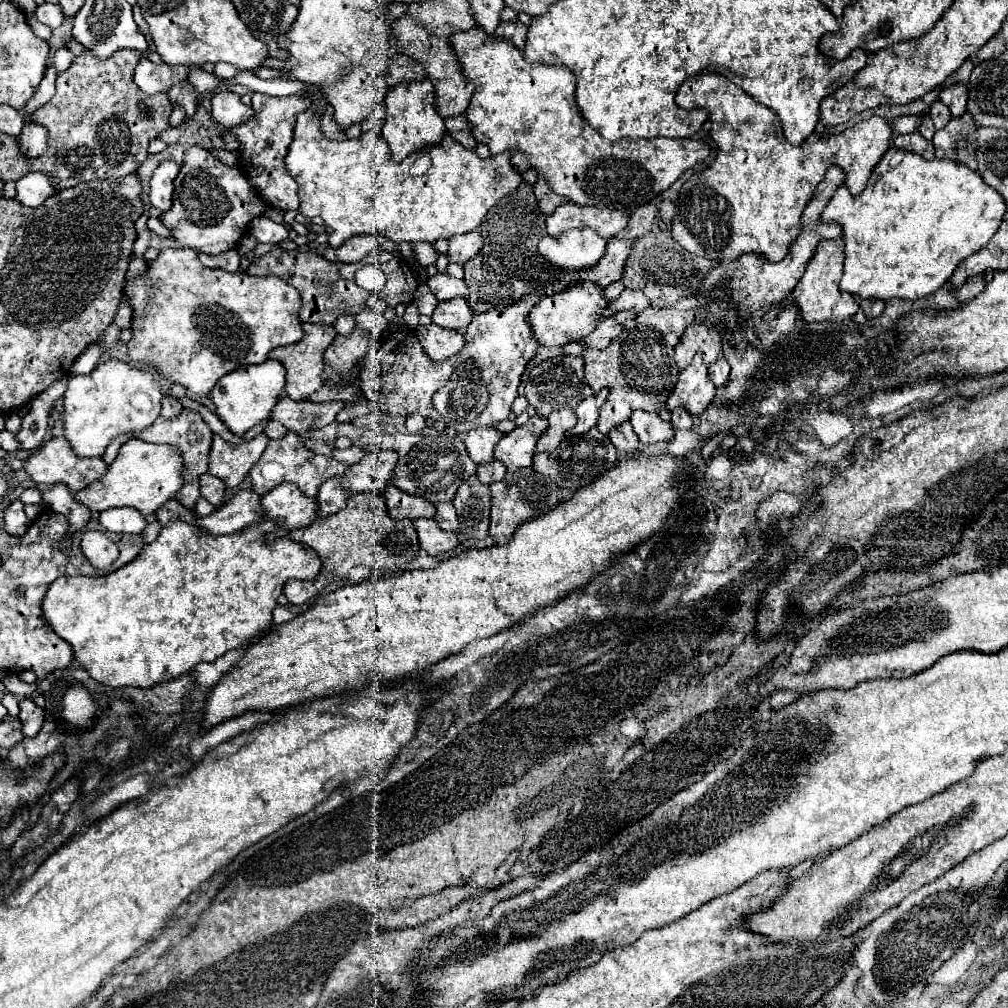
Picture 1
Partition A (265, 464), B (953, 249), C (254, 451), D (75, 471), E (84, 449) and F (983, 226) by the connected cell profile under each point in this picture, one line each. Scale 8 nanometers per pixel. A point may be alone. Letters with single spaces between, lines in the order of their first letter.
A
B F
C
D
E

